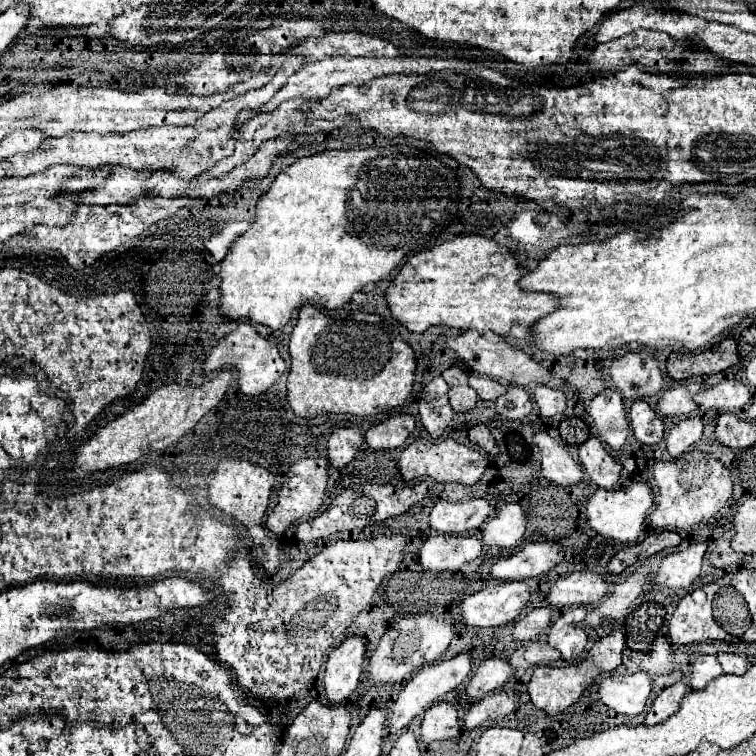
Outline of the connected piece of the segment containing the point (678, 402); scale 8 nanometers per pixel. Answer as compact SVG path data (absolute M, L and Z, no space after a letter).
M684 382L680 386L668 388L658 400L658 410L664 416L688 416L696 410L696 404L692 400L696 392L700 392L700 384L696 382Z

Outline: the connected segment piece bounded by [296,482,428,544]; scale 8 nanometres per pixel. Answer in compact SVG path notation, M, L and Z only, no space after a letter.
M424 482L416 484L416 486L402 486L402 488L398 488L398 486L382 486L382 484L360 484L356 488L346 488L334 498L334 502L322 514L298 524L296 538L300 542L308 544L308 542L326 538L326 536L330 536L334 532L352 532L354 528L364 528L364 526L370 526L370 524L400 516L408 508L412 508L414 504L422 502L426 492L428 492L428 486Z

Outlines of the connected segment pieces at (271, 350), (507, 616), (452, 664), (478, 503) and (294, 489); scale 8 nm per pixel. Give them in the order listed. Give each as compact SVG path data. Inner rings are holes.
M238 324L236 330L232 330L228 336L224 336L216 348L208 354L204 360L204 372L210 374L214 370L226 370L234 368L238 372L238 392L244 396L258 396L264 390L268 390L286 370L284 360L278 354L278 348L270 344L266 338L254 332L250 324Z
M504 582L472 596L454 606L454 614L464 618L466 626L506 626L518 620L530 602L530 588L524 582Z
M458 654L450 660L440 660L432 666L426 666L422 668L410 682L404 684L404 688L400 690L396 702L394 702L394 708L390 712L390 724L388 724L388 730L394 734L394 732L402 732L414 718L422 716L424 710L428 710L434 702L442 700L448 692L456 690L464 680L466 676L470 674L472 670L472 656L470 654Z
M484 498L466 502L438 502L430 514L430 526L440 534L476 532L492 516L492 506Z
M304 458L304 460L296 462L284 478L284 484L278 494L278 504L274 506L272 514L268 516L266 528L272 530L274 534L284 534L290 526L298 524L300 518L306 518L306 516L318 512L324 504L326 480L328 480L328 460L326 458Z

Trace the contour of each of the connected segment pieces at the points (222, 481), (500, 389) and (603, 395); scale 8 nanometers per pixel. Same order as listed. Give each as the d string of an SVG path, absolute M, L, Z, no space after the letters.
M224 458L216 470L216 476L208 490L208 502L220 510L224 516L236 520L248 530L256 530L256 526L264 526L264 512L270 504L270 492L272 492L274 476L266 472L262 466L254 466L242 460L230 460Z
M470 376L470 386L476 390L476 394L482 400L496 400L498 396L502 396L508 390L498 380L488 378L488 376Z
M606 388L594 396L590 402L590 416L594 418L594 426L600 438L612 448L618 450L628 438L628 420L622 402L622 394L618 390Z

